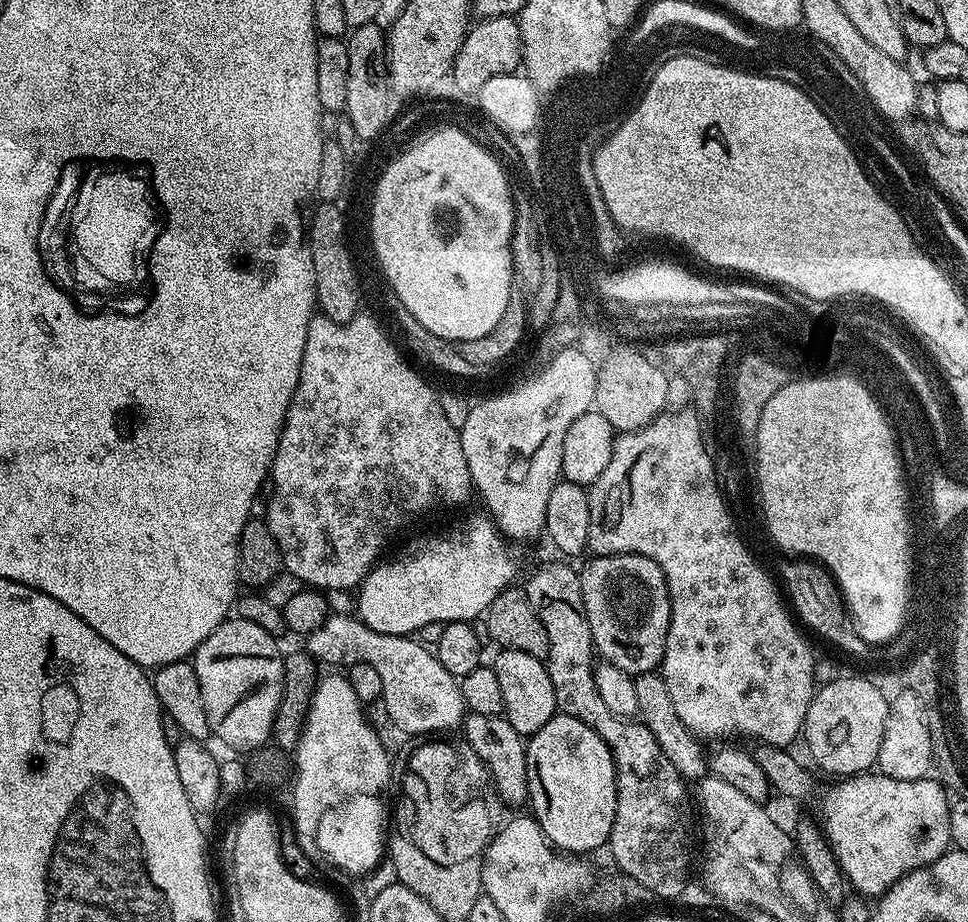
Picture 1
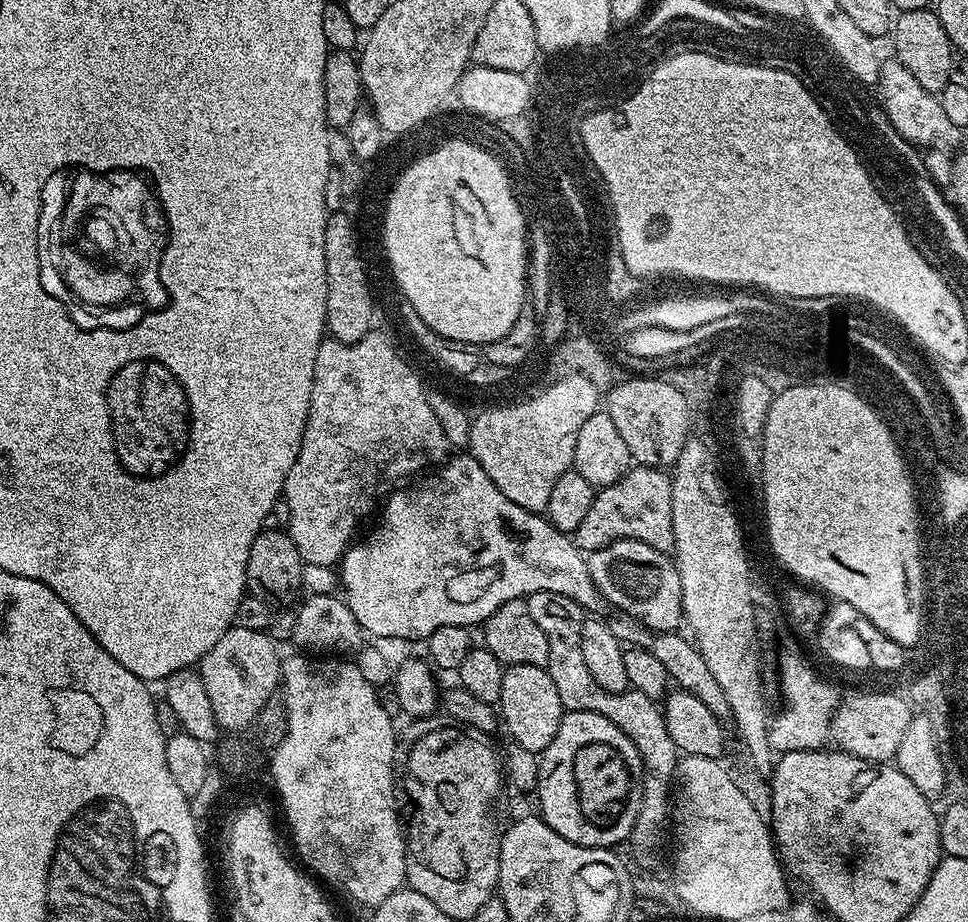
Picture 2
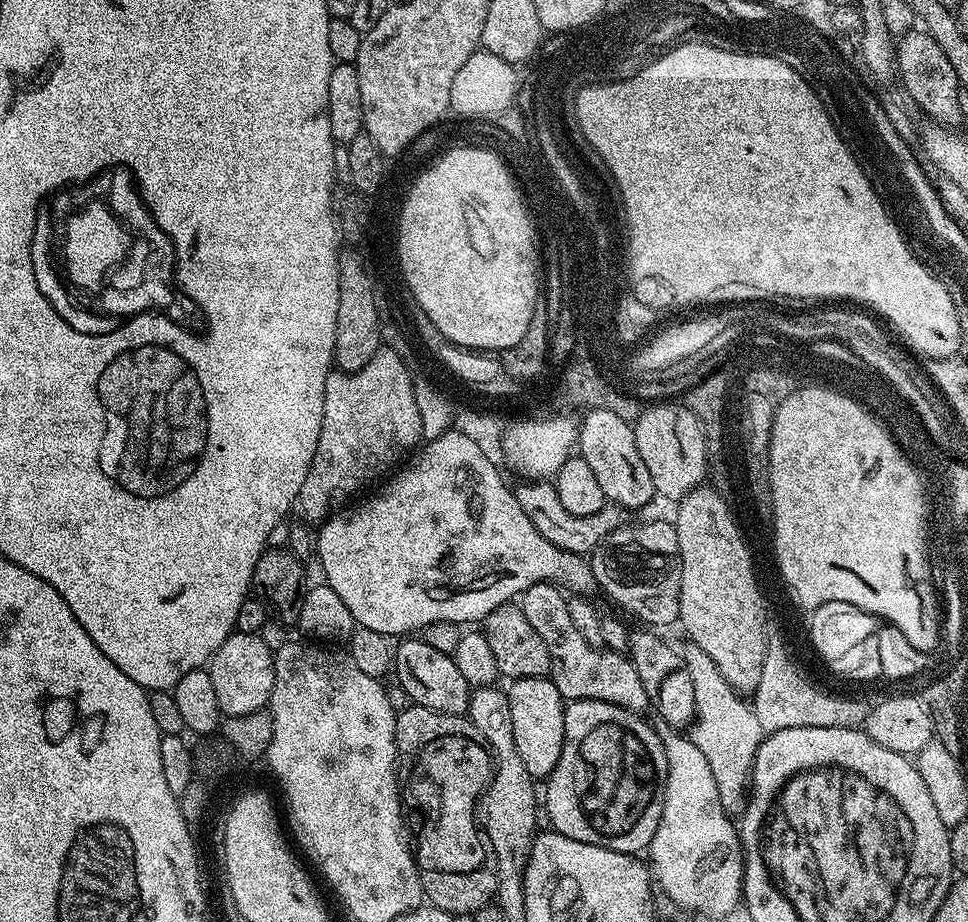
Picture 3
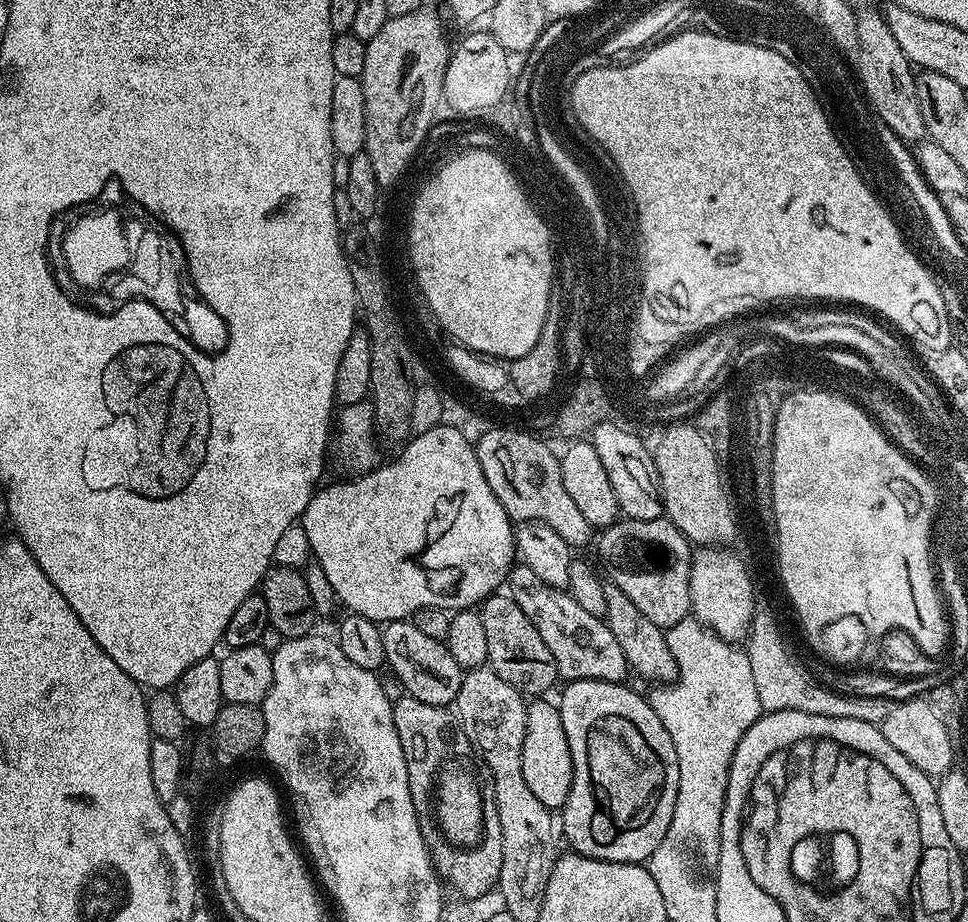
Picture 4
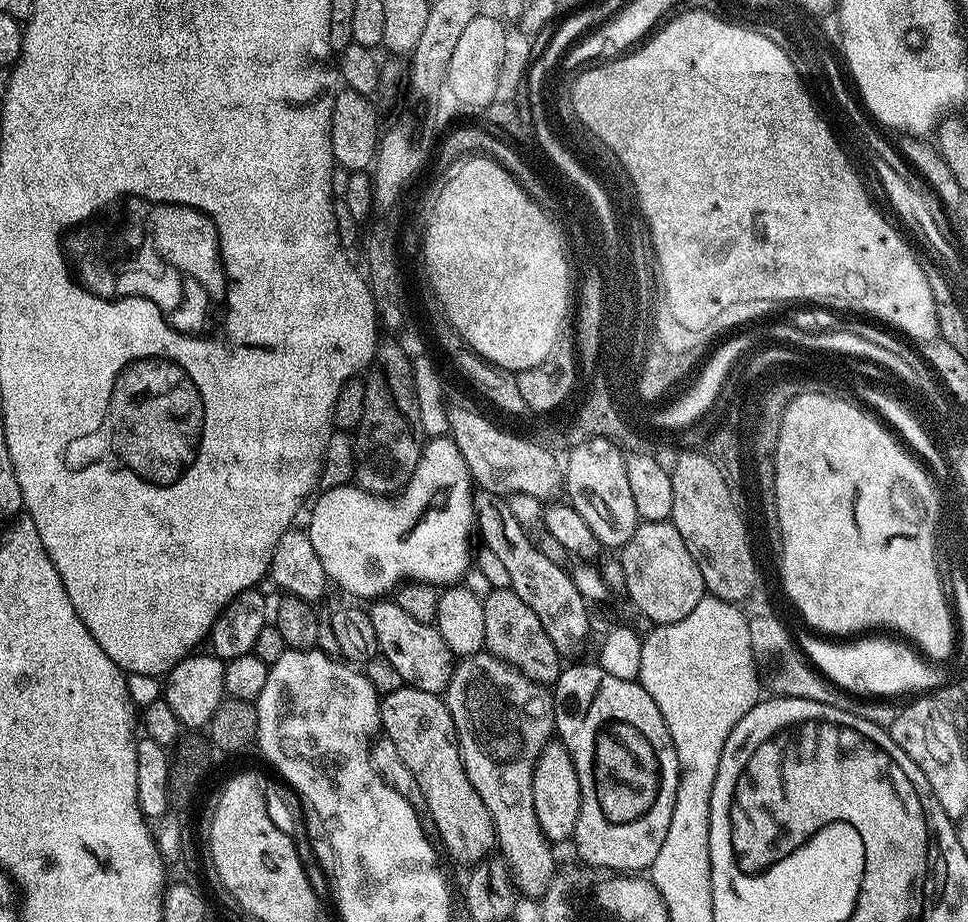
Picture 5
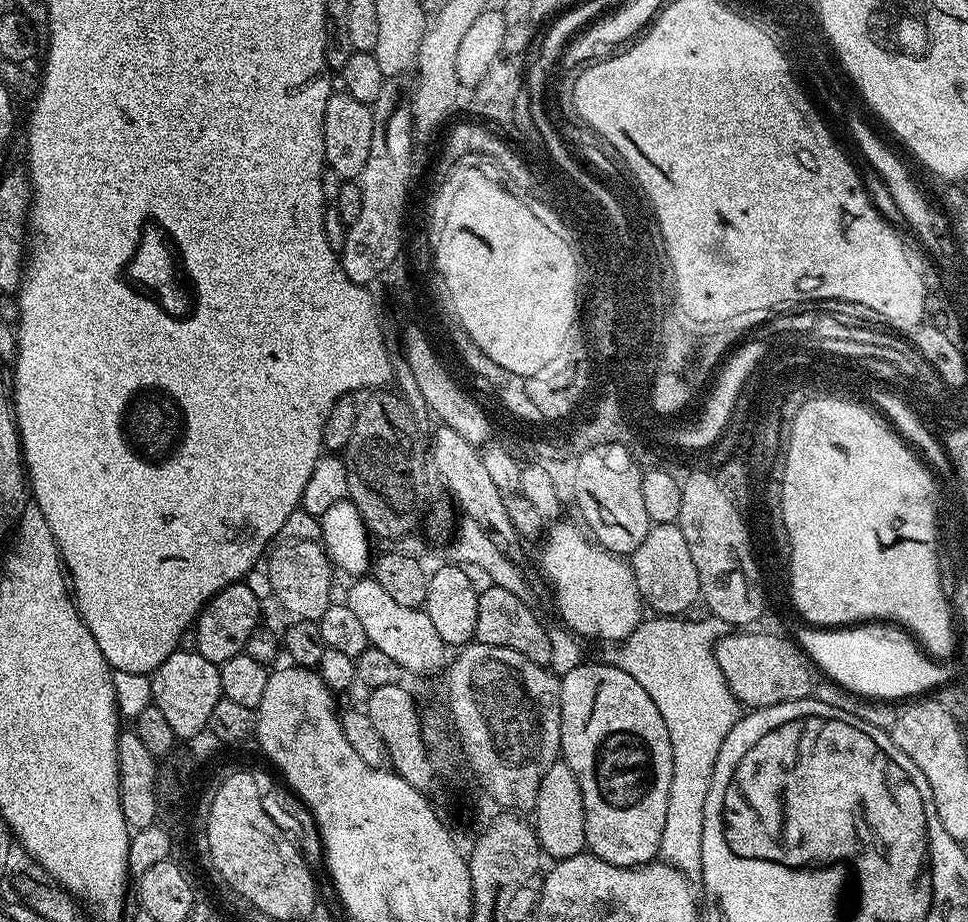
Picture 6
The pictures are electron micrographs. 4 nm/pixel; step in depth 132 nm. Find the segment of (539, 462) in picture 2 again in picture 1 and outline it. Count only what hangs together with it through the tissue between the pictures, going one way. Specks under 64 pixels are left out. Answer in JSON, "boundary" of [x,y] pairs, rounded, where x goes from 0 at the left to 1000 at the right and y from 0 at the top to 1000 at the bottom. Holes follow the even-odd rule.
{"boundary":[[[583,382],[556,412],[548,412],[548,415],[536,424],[529,425],[529,428],[510,434],[508,449],[510,458],[514,456],[514,475],[486,475],[486,479],[481,479],[481,486],[477,486],[477,492],[481,492],[481,505],[486,505],[491,533],[504,550],[501,551],[503,559],[512,565],[512,572],[526,587],[550,586],[562,577],[564,544],[568,541],[568,531],[572,531],[581,518],[579,507],[583,476],[593,453],[605,449],[615,437],[616,420],[613,418],[607,390],[598,382]]]}

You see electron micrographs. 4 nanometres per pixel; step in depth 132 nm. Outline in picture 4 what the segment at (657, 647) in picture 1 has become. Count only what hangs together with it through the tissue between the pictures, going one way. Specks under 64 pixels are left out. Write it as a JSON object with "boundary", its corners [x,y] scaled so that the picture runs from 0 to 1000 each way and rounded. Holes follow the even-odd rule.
{"boundary":[[[642,563],[631,573],[623,574],[620,581],[620,607],[624,611],[622,620],[625,626],[671,675],[684,682],[691,682],[700,675],[712,671],[715,663],[713,653],[713,614],[716,595],[713,588],[696,570],[693,564],[650,564]]]}

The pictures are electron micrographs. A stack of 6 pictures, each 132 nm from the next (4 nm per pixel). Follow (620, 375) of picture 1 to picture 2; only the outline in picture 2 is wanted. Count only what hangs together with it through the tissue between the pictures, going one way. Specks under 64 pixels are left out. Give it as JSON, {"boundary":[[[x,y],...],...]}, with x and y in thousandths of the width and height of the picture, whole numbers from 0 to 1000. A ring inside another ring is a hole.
{"boundary":[[[658,413],[632,426],[631,437],[630,458],[647,478],[647,488],[651,488],[658,504],[686,510],[697,503],[708,460],[708,444],[699,425],[686,416]]]}

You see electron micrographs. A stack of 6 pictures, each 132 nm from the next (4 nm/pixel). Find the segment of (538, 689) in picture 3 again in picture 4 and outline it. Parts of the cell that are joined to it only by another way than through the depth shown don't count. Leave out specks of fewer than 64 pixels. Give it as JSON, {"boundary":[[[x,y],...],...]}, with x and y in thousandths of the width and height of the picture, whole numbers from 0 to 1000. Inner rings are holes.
{"boundary":[[[554,757],[545,764],[543,800],[539,805],[539,845],[560,874],[582,877],[591,851],[589,805],[585,805],[585,792],[581,792],[577,767],[566,757]]]}

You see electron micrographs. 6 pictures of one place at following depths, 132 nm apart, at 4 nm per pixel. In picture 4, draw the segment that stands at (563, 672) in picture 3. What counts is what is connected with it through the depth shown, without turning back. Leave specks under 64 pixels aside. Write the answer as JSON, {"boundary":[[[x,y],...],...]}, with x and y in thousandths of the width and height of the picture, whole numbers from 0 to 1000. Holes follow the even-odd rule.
{"boundary":[[[534,611],[525,621],[523,642],[535,653],[535,658],[543,665],[543,670],[552,675],[560,696],[568,709],[572,709],[575,730],[584,739],[588,738],[621,738],[635,742],[648,739],[651,726],[647,718],[647,709],[643,709],[643,701],[638,701],[638,692],[621,669],[605,666],[597,653],[587,645],[582,638],[573,638],[548,618],[548,614]]]}

